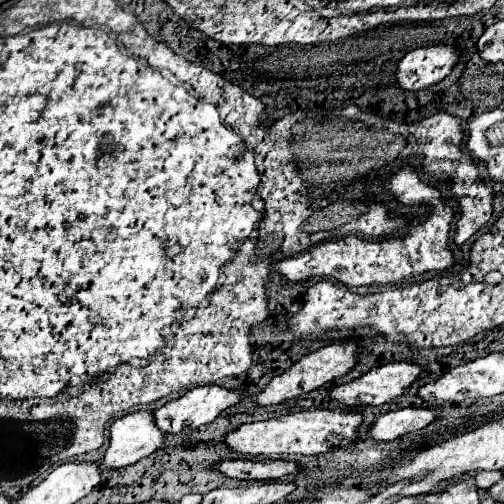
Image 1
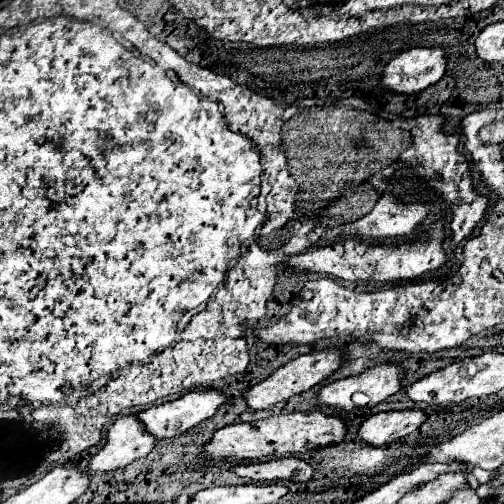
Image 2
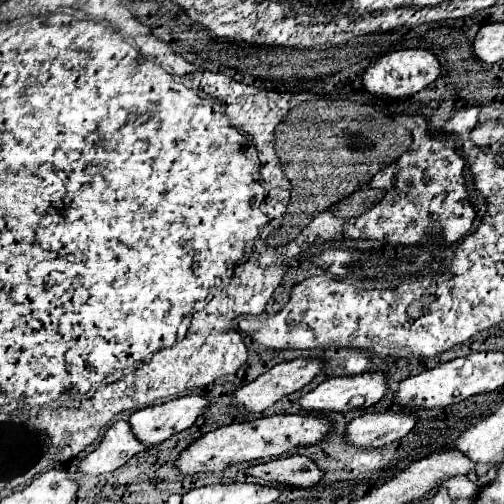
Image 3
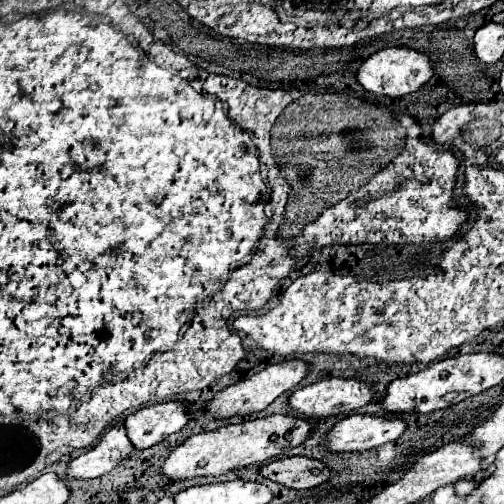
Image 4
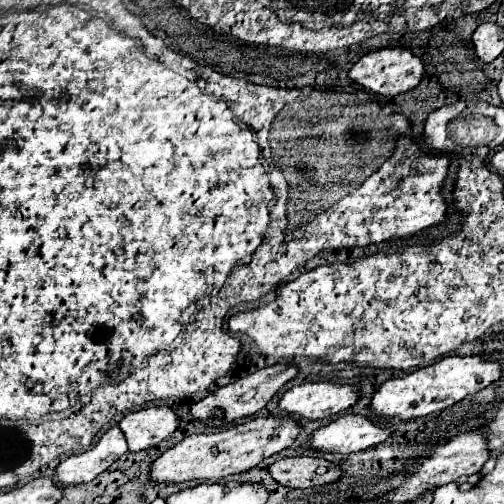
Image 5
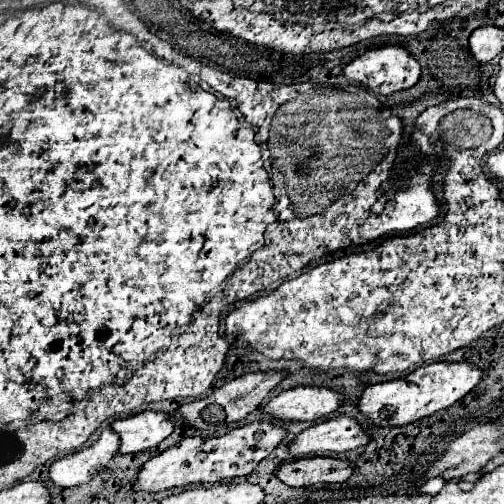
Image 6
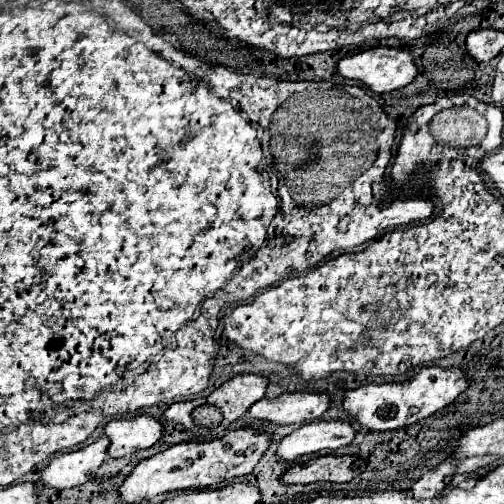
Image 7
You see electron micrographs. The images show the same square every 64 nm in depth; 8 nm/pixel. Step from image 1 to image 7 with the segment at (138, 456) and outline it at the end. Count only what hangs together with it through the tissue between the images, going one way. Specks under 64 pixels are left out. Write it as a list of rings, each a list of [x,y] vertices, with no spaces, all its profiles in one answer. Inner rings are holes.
[[[108,436],[68,454],[60,454],[50,460],[42,470],[42,484],[50,488],[72,488],[94,478],[96,470],[108,460]]]

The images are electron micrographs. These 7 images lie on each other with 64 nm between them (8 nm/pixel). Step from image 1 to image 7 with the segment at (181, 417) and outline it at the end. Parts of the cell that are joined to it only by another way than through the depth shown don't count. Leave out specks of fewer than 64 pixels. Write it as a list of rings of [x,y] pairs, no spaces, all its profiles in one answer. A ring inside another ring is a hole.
[[[142,414],[142,416],[136,416],[132,420],[108,422],[106,434],[112,442],[108,448],[108,454],[112,458],[118,458],[118,456],[126,456],[126,454],[132,454],[136,450],[154,446],[162,438],[164,426],[154,416]]]

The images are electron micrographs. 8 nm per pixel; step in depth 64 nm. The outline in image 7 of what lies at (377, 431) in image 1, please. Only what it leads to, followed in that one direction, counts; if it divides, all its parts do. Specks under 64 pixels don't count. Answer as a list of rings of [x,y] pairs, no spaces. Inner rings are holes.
[[[346,420],[310,422],[294,430],[290,436],[282,438],[276,454],[278,458],[292,462],[304,454],[334,452],[342,446],[348,446],[354,438],[356,438],[356,430]]]

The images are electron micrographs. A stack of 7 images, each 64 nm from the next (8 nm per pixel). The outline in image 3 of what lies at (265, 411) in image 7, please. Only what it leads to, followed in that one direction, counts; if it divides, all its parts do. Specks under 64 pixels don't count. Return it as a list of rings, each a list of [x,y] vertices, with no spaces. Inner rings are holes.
[[[366,372],[358,376],[342,376],[330,378],[322,382],[312,392],[300,398],[300,406],[308,412],[322,414],[322,412],[350,412],[350,400],[354,396],[364,396],[364,408],[378,404],[386,394],[386,374],[384,372]]]

